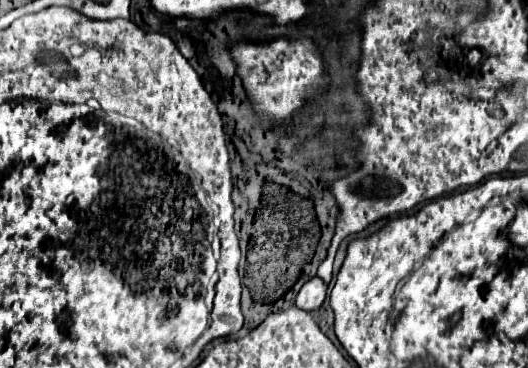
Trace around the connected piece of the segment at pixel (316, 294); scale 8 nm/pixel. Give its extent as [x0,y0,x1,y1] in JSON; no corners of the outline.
[297,278,327,312]

